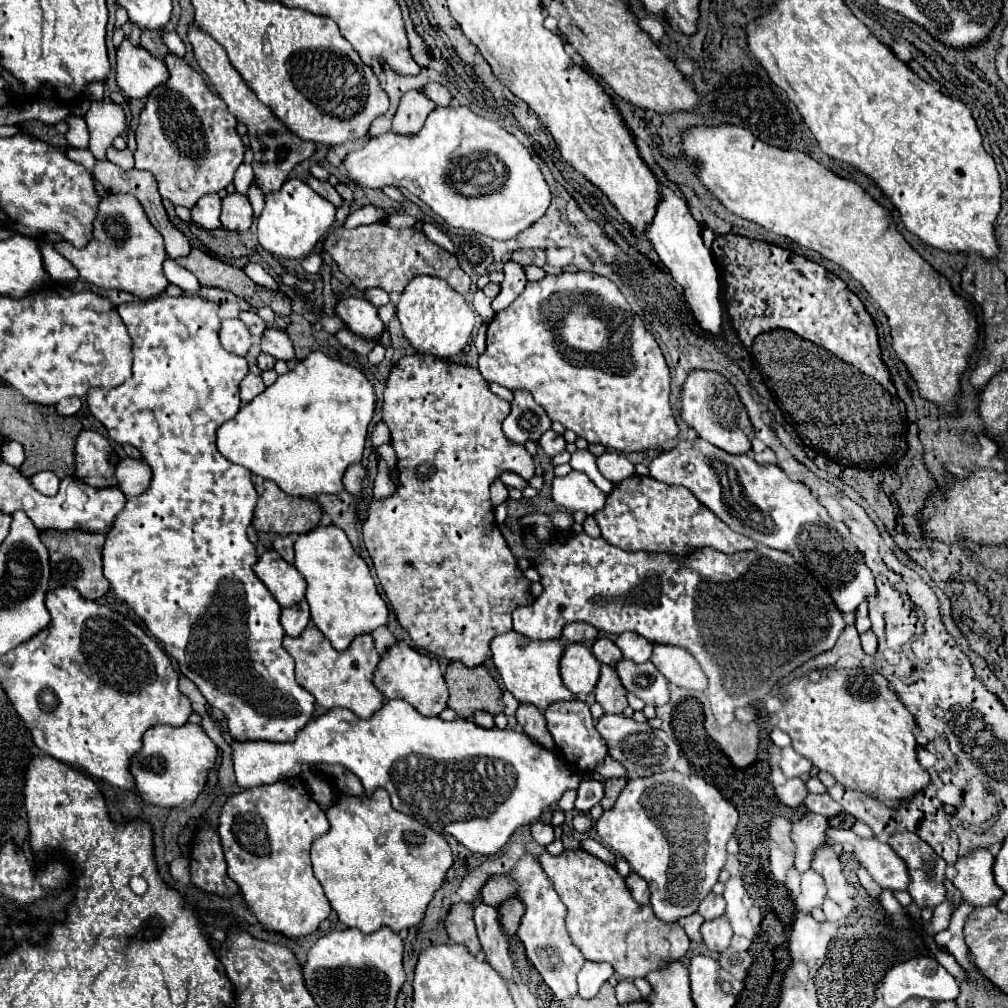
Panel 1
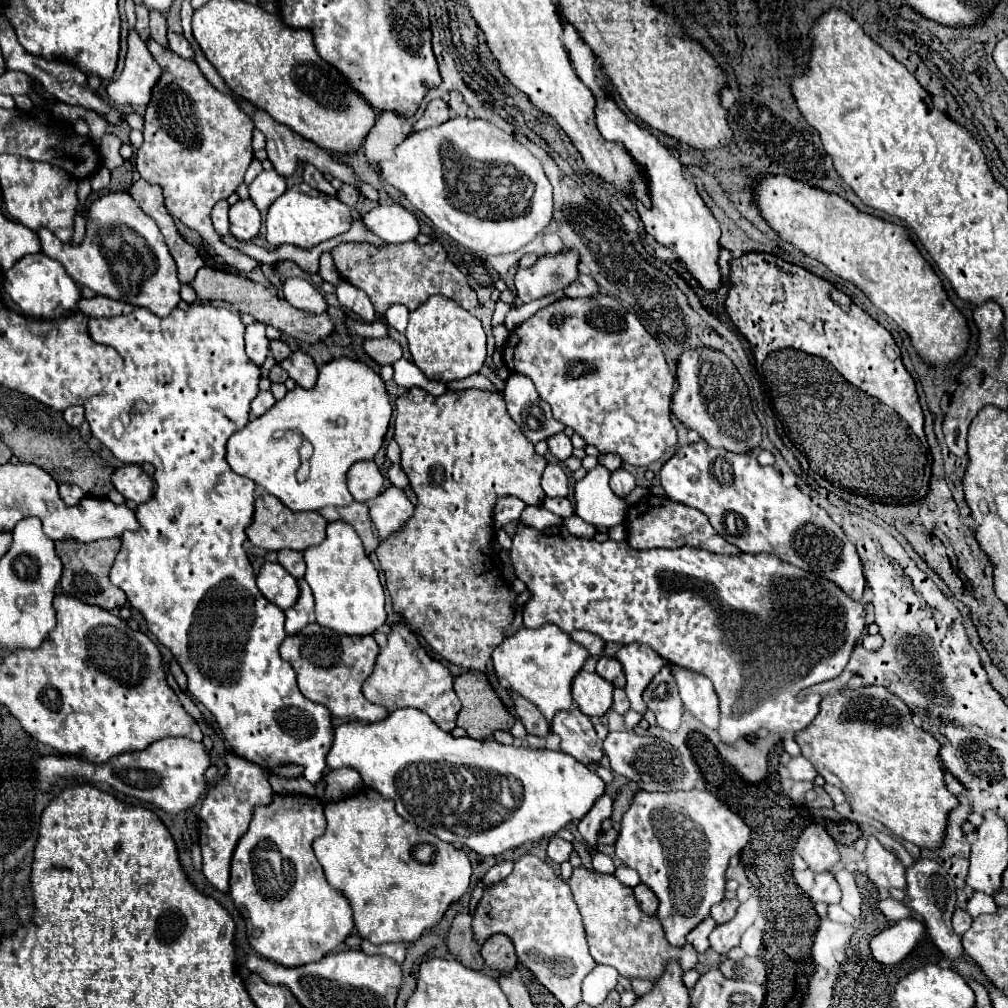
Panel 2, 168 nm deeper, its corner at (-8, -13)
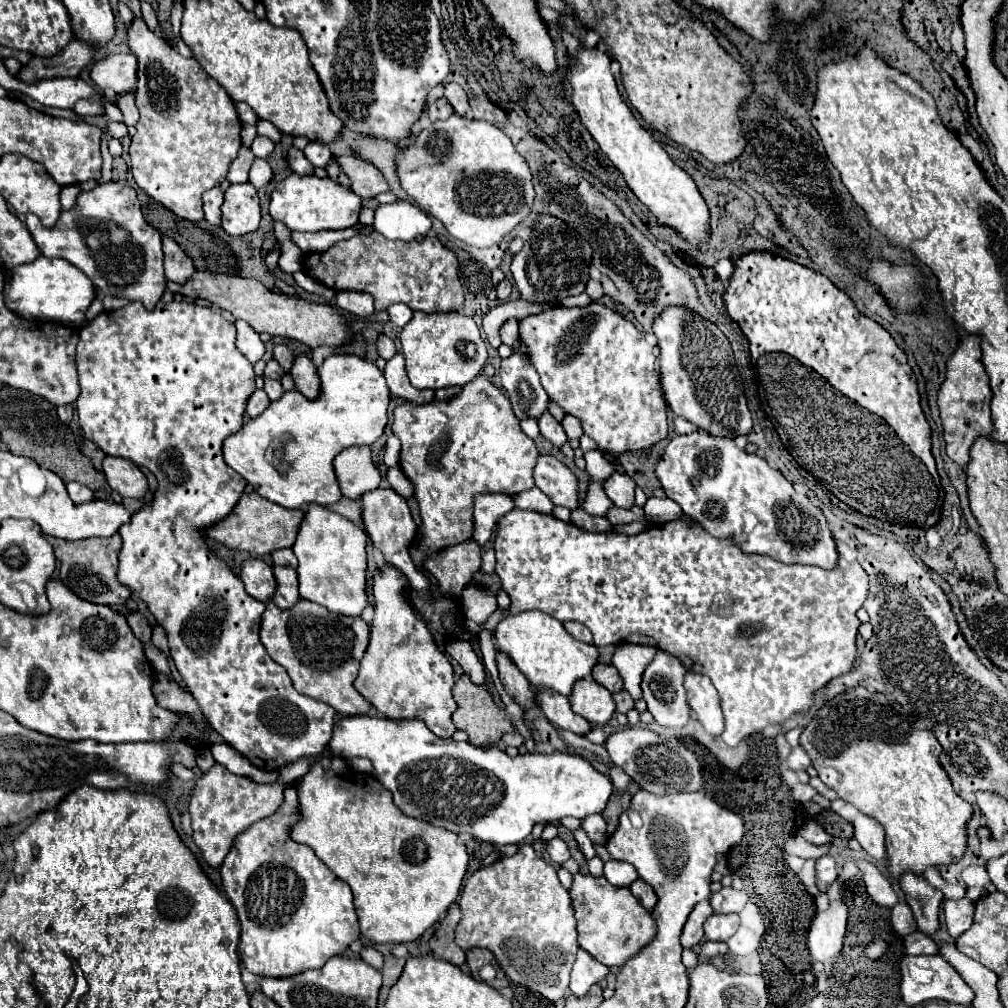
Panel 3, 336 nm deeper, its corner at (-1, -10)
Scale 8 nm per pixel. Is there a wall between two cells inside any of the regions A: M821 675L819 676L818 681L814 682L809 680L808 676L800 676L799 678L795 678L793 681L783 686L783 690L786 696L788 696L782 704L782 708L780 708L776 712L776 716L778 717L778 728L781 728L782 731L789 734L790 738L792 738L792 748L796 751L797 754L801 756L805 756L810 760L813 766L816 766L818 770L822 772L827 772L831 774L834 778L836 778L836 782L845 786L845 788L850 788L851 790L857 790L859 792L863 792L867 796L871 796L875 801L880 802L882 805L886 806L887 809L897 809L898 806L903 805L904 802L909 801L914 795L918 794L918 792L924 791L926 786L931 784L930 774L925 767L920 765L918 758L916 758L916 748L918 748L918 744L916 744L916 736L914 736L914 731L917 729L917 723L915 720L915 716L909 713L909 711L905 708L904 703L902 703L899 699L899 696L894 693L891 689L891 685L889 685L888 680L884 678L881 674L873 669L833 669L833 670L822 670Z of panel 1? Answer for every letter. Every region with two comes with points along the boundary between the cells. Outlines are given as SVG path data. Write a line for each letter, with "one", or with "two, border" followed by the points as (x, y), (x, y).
A: one

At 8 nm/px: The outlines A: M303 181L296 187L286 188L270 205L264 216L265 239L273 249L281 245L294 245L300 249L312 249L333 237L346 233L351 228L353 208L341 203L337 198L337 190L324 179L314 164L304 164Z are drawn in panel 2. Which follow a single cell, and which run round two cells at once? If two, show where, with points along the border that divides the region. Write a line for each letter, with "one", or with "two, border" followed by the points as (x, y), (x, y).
A: two, border (304, 182), (320, 191), (336, 198)

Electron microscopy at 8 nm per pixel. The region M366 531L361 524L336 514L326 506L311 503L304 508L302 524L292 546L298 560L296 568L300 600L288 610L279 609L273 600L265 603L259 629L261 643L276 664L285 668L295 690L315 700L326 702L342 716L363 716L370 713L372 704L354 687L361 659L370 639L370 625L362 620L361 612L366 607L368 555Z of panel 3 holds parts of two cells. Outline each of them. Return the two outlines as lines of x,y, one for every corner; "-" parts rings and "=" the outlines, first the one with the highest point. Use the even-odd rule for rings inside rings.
311,503
304,508
302,524
292,546
298,560
296,568
300,598
327,608
335,615
357,617
366,607
368,555
366,531
361,524
336,514
326,506
=
303,598
295,607
279,609
271,599
265,603
259,634
267,654
285,668
299,694
326,702
342,716
370,713
372,704
354,687
370,639
370,625
362,617
335,615

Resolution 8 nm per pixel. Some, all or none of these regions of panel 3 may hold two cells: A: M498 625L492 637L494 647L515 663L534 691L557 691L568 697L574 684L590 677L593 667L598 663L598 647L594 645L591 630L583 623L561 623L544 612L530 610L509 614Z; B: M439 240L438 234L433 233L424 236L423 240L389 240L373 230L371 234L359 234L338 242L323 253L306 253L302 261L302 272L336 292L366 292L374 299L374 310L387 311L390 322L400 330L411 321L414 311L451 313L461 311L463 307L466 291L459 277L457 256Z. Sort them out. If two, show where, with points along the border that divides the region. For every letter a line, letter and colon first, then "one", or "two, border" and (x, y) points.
A: two, border (563, 623), (562, 626), (570, 635), (593, 644)
B: two, border (387, 310), (393, 303), (401, 302), (413, 311)

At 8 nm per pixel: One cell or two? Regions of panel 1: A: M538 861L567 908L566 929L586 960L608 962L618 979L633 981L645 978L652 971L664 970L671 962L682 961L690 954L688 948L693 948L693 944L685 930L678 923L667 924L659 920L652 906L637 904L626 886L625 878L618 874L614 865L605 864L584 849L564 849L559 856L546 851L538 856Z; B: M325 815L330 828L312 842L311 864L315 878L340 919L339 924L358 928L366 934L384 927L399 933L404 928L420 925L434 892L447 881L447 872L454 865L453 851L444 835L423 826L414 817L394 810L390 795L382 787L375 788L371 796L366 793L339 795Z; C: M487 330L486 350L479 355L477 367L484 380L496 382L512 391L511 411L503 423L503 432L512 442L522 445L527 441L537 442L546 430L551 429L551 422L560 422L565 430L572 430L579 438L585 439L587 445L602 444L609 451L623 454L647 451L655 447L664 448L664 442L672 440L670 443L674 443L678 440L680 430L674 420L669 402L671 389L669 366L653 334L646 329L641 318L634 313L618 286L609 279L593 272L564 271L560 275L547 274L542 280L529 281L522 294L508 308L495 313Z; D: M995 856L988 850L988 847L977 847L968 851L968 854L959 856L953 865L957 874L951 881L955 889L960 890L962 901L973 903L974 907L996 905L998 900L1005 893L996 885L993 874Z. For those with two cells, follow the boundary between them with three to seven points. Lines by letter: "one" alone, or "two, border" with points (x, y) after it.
A: one
B: one
C: two, border (512, 391), (517, 388), (526, 389), (545, 410), (551, 421)
D: one

